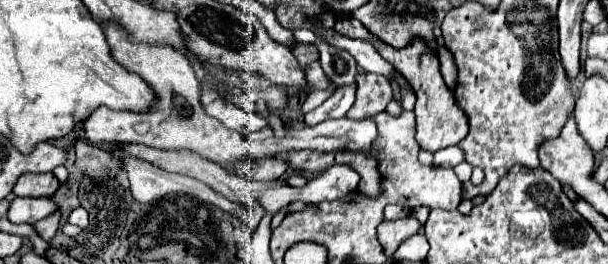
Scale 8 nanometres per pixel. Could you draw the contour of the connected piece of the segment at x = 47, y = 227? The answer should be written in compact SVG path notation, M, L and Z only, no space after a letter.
M55 212L55 214L49 214L49 218L45 220L39 220L35 224L35 230L37 234L43 238L43 240L51 240L59 228L59 220L61 220L61 212Z

